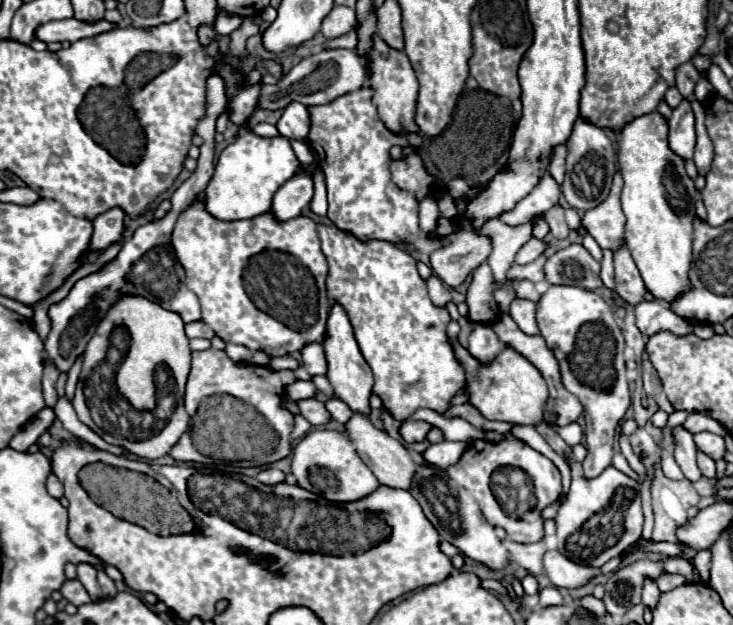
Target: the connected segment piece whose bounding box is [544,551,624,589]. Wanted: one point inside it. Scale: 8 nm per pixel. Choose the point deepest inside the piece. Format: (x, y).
(563, 573)

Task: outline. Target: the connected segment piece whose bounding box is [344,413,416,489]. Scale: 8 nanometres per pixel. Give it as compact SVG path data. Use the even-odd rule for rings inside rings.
M354 413L350 417L350 421L344 425L344 435L354 443L356 453L366 463L366 467L378 477L378 481L382 485L400 487L400 489L408 489L410 487L412 475L416 471L416 465L414 465L414 461L410 459L406 447L400 441L396 441L390 435L386 435L384 431L376 429L364 415L358 415L358 413Z

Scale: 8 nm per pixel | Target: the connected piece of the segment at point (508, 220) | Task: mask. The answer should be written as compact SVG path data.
M546 171L538 181L538 185L522 201L518 201L518 205L512 211L502 213L498 219L510 227L516 227L532 221L534 217L544 215L550 207L558 203L558 199L560 199L560 185Z

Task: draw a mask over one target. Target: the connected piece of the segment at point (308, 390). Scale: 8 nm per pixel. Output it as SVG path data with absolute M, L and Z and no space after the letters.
M294 381L292 385L286 387L286 397L292 401L300 399L310 399L316 395L316 387L312 381Z

